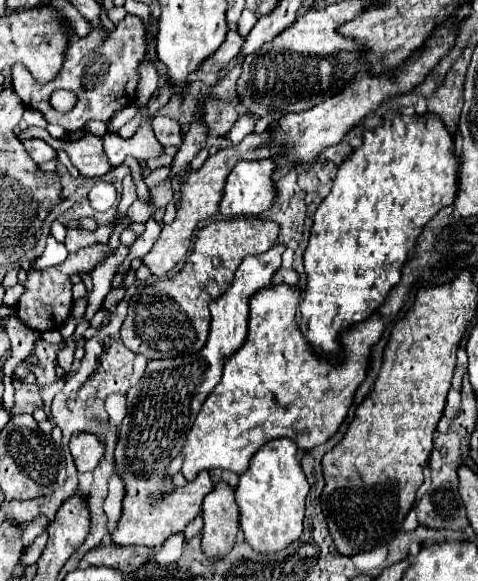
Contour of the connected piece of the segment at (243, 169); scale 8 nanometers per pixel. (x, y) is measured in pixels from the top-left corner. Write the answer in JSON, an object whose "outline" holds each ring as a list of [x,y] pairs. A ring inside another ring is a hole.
{"outline":[[[239,161],[229,173],[219,203],[221,215],[259,215],[273,205],[273,161]]]}

